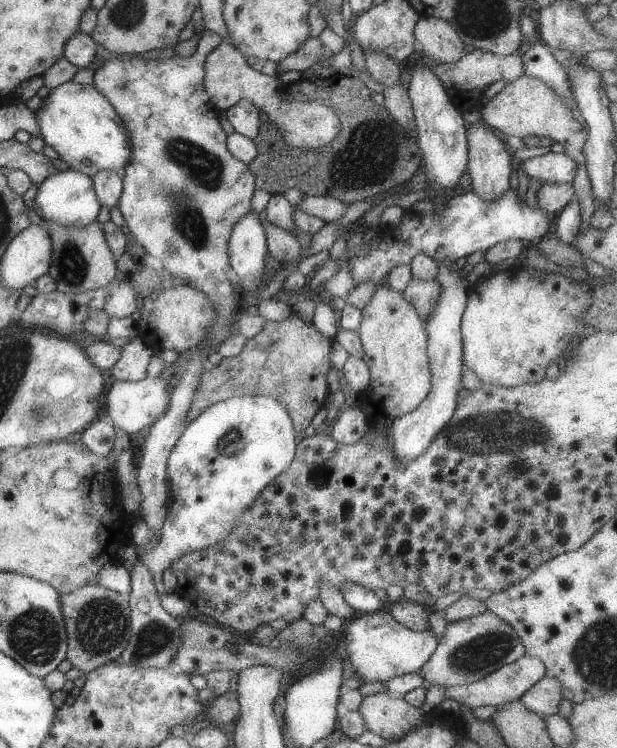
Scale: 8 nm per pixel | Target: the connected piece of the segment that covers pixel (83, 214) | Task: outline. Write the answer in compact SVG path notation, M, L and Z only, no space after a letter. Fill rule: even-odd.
M67 170L51 175L39 184L33 207L43 223L82 227L96 220L101 206L94 193L92 180L87 175Z

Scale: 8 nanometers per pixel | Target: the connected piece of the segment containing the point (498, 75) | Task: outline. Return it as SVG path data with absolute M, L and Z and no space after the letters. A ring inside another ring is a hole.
M474 49L469 54L461 55L461 58L454 63L440 63L437 66L429 66L429 68L435 76L438 76L442 86L448 90L452 103L461 114L479 105L484 90L491 83L503 79L509 82L523 75L522 60L518 51L510 55L498 55Z

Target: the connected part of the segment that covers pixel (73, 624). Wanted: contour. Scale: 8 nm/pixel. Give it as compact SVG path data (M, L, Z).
M87 584L60 594L59 602L66 630L65 656L72 666L86 674L103 663L115 661L127 644L129 595L99 584Z

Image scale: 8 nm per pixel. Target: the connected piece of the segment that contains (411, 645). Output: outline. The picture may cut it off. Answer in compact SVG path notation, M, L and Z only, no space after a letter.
M386 610L360 613L345 628L343 636L345 652L351 666L355 668L352 676L359 675L362 684L381 682L385 684L390 678L417 673L425 664L437 646L435 634L431 629L414 631L399 624Z

